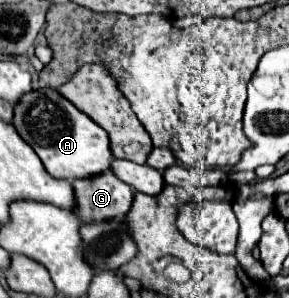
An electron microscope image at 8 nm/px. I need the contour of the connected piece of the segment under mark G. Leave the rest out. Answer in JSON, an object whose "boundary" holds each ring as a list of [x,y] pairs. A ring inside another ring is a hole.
{"boundary":[[[111,171],[89,181],[73,181],[75,211],[85,223],[101,223],[125,217],[133,203],[133,189],[119,181]]]}

